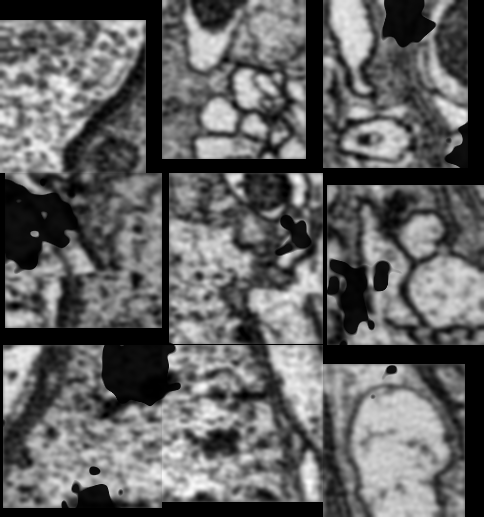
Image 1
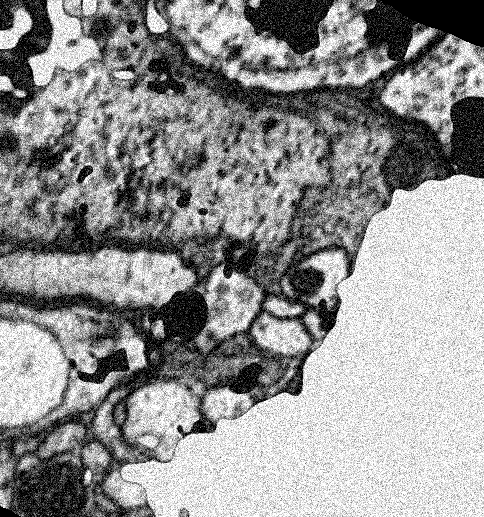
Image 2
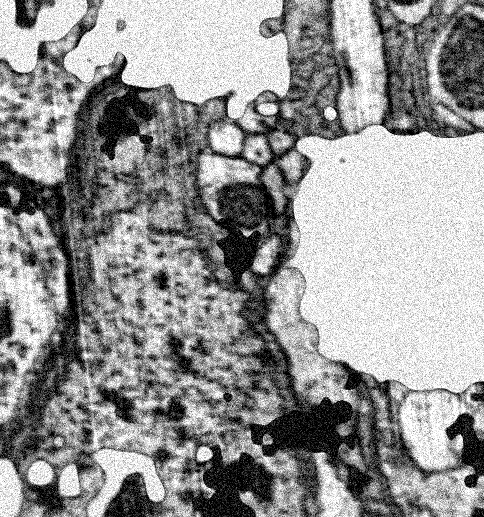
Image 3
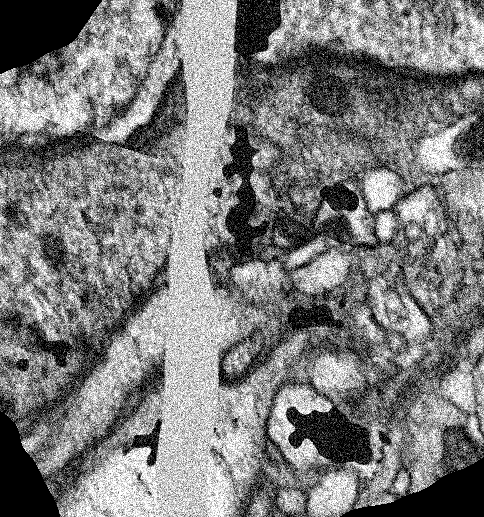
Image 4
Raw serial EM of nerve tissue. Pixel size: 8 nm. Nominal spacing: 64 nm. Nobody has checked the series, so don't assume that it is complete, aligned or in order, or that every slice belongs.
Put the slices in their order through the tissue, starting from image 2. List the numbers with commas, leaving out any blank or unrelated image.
2, 4, 1, 3

